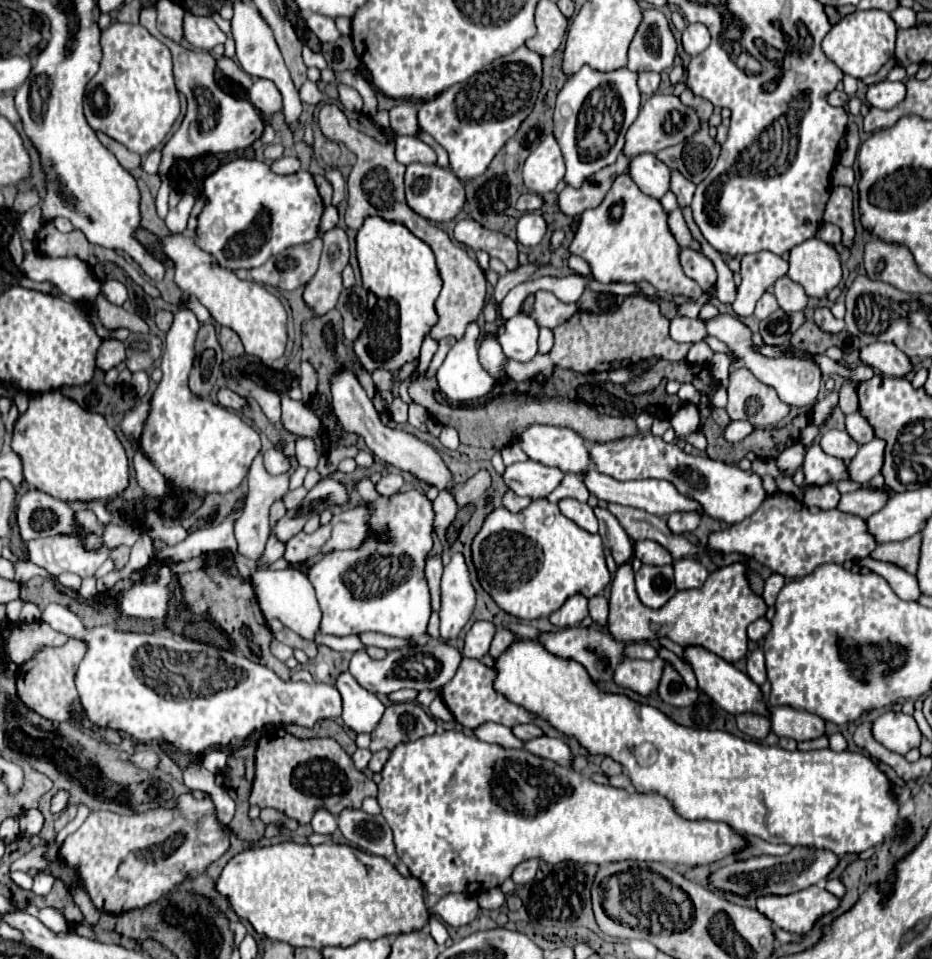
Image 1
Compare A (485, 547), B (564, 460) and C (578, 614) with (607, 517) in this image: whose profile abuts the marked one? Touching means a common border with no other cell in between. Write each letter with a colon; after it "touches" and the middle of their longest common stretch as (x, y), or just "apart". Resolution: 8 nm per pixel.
A: touches (601, 539)
B: apart
C: apart

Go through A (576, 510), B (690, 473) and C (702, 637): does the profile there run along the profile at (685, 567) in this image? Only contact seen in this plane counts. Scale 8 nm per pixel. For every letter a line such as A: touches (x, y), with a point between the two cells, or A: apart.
A: apart
B: apart
C: touches (695, 588)

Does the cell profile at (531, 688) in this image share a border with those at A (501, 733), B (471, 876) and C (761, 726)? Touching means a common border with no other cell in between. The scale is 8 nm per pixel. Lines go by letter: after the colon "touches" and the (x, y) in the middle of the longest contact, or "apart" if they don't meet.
A: apart
B: touches (687, 818)
C: touches (752, 739)

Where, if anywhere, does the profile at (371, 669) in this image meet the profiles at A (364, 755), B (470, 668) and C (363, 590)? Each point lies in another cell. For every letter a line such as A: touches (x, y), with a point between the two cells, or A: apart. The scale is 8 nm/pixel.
A: apart
B: touches (453, 676)
C: touches (418, 646)

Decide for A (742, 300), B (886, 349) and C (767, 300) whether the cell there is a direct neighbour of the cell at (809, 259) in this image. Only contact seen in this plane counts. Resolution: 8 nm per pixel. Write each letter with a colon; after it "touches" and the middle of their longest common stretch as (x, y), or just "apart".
A: touches (788, 268)
B: apart
C: apart

